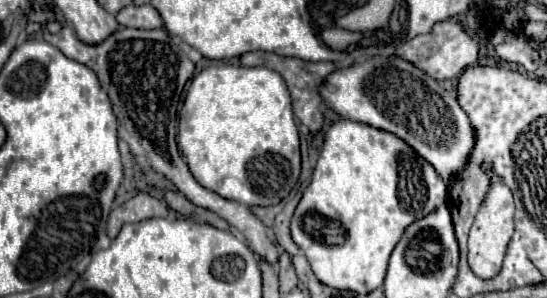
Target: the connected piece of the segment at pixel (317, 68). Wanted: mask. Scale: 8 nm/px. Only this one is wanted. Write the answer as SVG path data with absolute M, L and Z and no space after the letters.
M254 51L254 53L244 53L240 57L242 65L246 67L256 67L256 65L264 65L270 67L274 71L278 71L284 81L288 83L288 89L292 93L292 107L294 107L294 115L310 129L310 133L318 133L324 125L324 117L320 111L322 105L322 97L318 93L318 85L322 85L322 77L328 77L334 69L340 69L340 65L336 63L306 63L300 59L288 59L288 57L278 57L276 53L266 53L266 51Z

